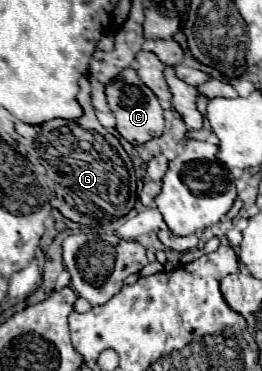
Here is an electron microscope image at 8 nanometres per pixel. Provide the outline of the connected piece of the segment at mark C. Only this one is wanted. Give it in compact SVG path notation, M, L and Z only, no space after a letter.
M125 69L121 71L113 83L109 83L109 87L105 89L107 93L107 103L109 109L113 111L115 119L117 119L117 131L121 137L125 137L131 145L143 145L153 137L159 137L165 129L165 119L163 119L163 109L159 105L159 99L155 97L155 93L137 77L137 73L133 69Z

